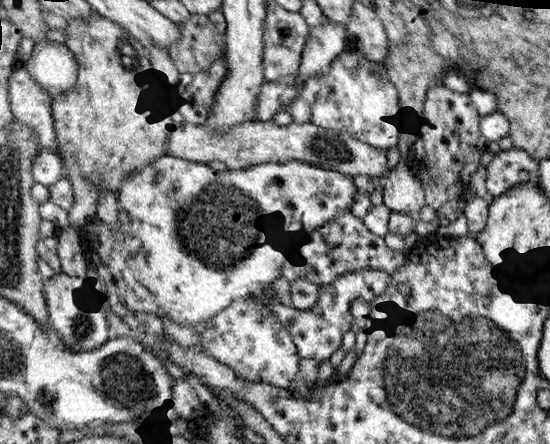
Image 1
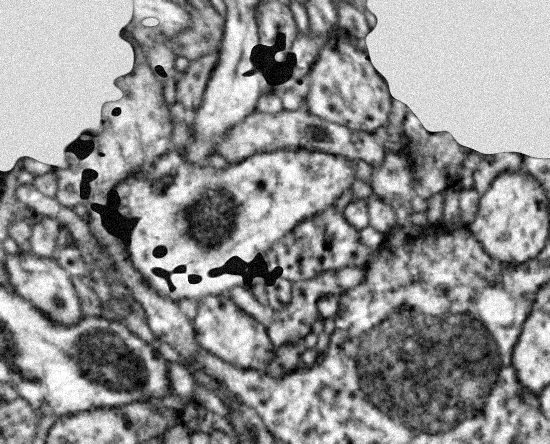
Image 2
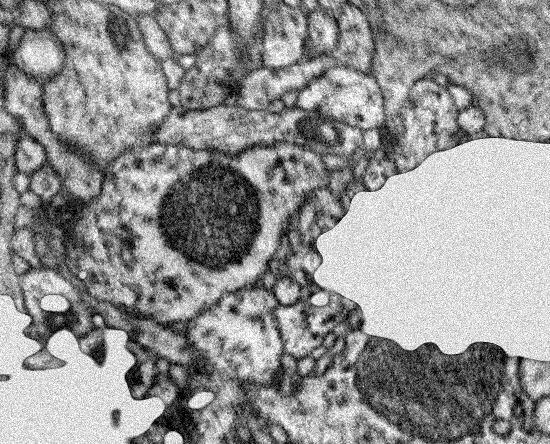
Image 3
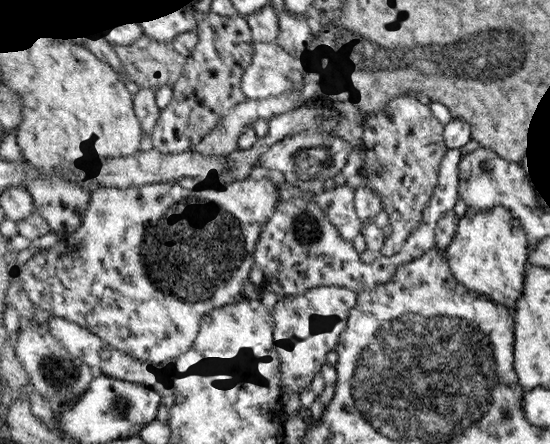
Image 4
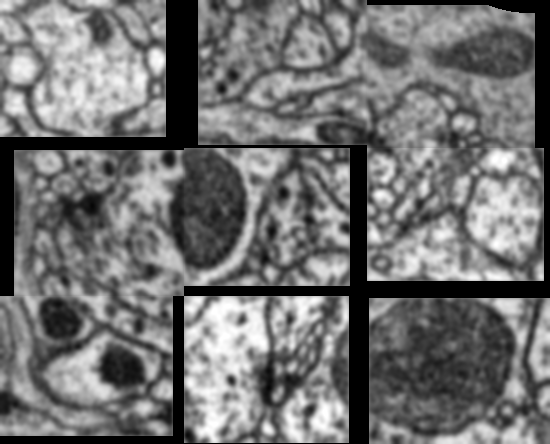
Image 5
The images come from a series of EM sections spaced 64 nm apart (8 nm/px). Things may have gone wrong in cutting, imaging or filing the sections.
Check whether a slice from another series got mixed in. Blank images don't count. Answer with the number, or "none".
none

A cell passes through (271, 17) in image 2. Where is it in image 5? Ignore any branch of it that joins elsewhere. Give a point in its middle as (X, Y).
(311, 46)

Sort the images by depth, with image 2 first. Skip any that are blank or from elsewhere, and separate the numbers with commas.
2, 1, 3, 5, 4

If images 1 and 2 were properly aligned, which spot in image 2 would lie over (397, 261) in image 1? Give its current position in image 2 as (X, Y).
(374, 255)

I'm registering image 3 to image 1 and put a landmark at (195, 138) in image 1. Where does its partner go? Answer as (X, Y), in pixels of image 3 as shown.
(194, 124)

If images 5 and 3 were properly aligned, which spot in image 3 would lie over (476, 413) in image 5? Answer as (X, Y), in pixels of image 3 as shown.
(473, 425)

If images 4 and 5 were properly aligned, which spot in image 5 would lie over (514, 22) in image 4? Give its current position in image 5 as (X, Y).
(524, 23)

